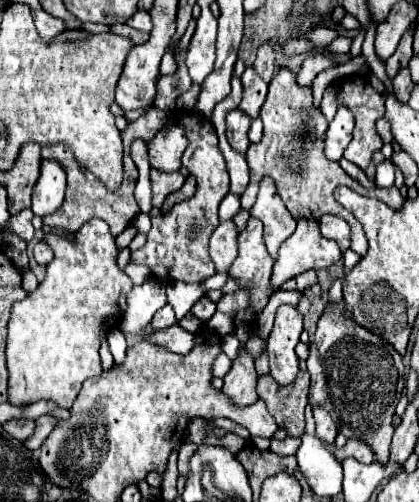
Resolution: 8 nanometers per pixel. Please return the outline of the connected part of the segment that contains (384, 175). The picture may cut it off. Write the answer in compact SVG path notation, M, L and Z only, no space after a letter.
M385 160L383 164L377 166L375 184L377 184L379 188L389 188L389 186L393 186L393 180L395 180L395 166L393 166L389 160Z

